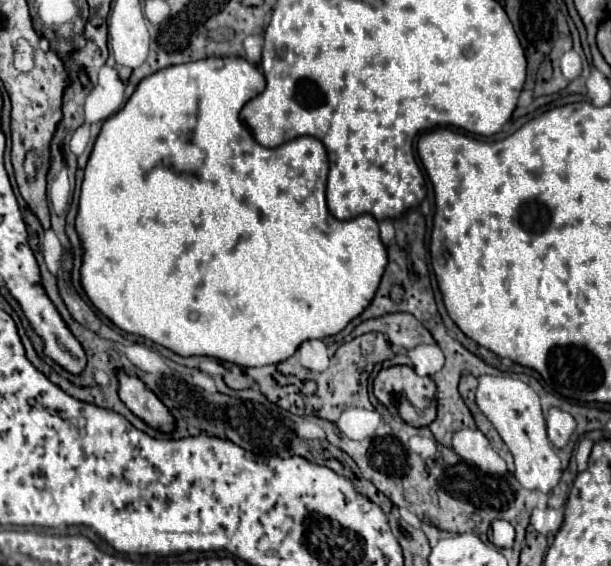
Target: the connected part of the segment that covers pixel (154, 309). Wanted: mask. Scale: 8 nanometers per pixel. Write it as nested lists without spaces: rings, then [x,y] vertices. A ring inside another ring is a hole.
[[[211,56],[197,62],[167,66],[143,78],[135,88],[133,96],[127,100],[127,104],[103,124],[101,134],[95,140],[93,152],[85,168],[81,196],[79,196],[79,210],[75,218],[75,230],[83,248],[81,286],[85,294],[91,300],[91,304],[103,316],[107,316],[117,328],[129,334],[137,334],[147,340],[153,340],[173,350],[179,356],[211,356],[211,358],[219,358],[239,366],[267,366],[267,364],[283,362],[289,356],[293,356],[293,352],[301,342],[311,338],[333,336],[341,332],[355,316],[359,316],[365,310],[365,306],[369,306],[369,302],[373,300],[381,274],[387,266],[387,252],[379,238],[379,224],[371,214],[361,214],[353,220],[337,220],[329,214],[325,204],[325,184],[327,184],[329,162],[327,162],[325,146],[317,138],[299,136],[277,148],[263,148],[259,142],[253,140],[251,132],[241,121],[240,112],[245,102],[261,94],[261,90],[265,90],[265,76],[245,58]],[[221,250],[229,252],[229,270],[227,270],[227,254],[217,256]],[[223,274],[227,284],[225,288],[217,286],[217,278],[221,278]]]

